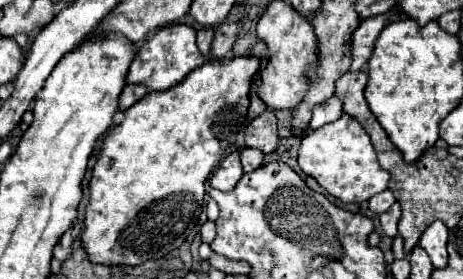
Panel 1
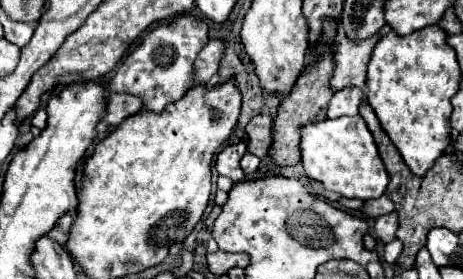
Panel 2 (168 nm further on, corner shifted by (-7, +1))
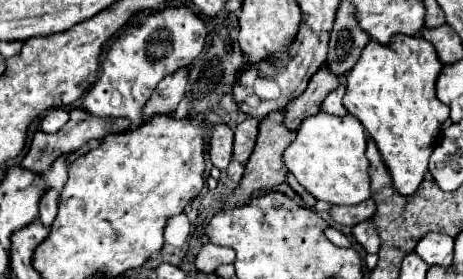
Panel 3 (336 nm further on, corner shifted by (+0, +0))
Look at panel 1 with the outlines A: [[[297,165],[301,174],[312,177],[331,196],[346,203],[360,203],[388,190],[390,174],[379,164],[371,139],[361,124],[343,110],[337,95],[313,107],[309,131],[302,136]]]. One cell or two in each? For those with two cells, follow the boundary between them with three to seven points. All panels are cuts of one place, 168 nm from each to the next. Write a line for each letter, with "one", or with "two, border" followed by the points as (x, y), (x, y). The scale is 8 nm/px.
A: two, border (344, 113), (333, 121), (324, 123), (309, 131)

